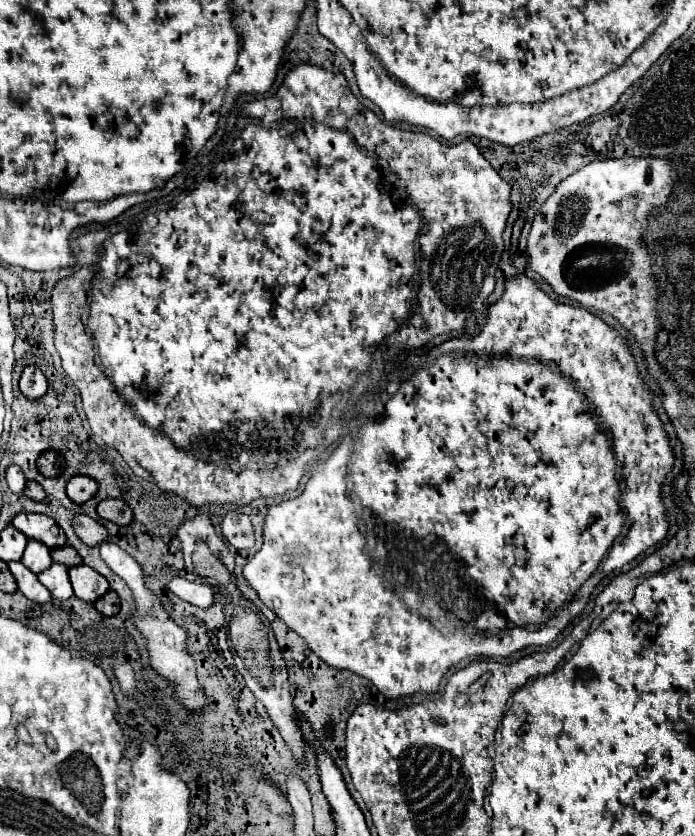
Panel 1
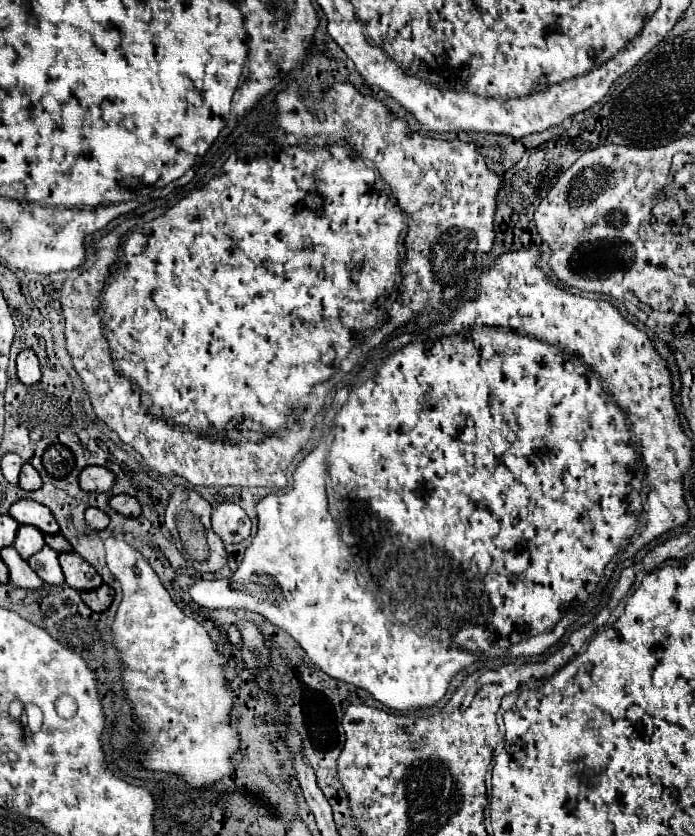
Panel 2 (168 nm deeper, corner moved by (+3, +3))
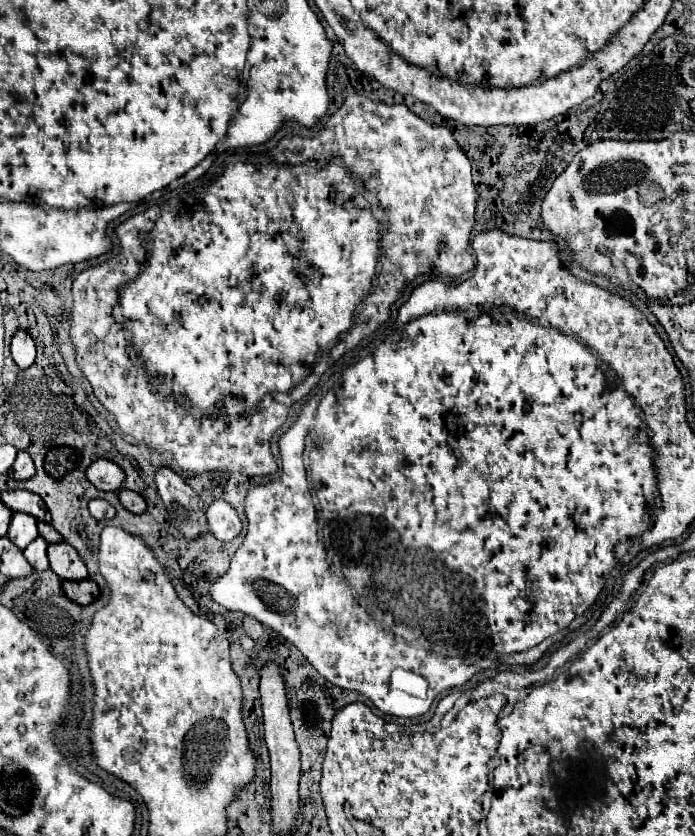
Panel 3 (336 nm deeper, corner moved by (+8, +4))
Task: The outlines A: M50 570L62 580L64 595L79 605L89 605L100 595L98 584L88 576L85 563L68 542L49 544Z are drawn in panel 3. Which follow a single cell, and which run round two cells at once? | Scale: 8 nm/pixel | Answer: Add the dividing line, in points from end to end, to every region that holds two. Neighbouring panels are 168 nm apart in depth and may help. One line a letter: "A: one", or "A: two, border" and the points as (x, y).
A: two, border (89, 578), (75, 580), (62, 580)

